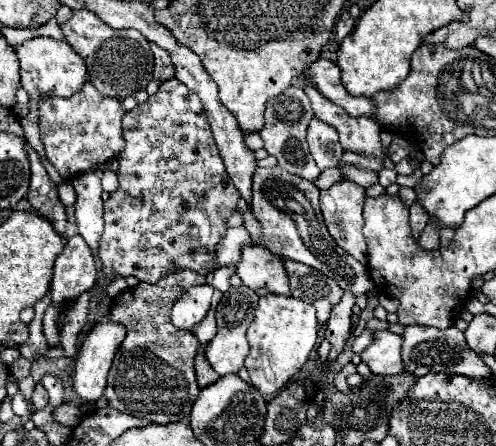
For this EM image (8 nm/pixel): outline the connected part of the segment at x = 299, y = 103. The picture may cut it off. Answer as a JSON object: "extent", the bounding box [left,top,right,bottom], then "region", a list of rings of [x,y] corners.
{"extent":[260,86,320,182],"region":[[[290,86],[280,96],[274,96],[272,100],[268,100],[266,114],[264,114],[266,124],[260,130],[260,136],[264,140],[264,150],[278,160],[278,166],[310,182],[314,182],[320,176],[320,168],[312,160],[308,152],[308,142],[306,142],[306,130],[312,118],[314,118],[314,112],[304,90],[300,86]]]}

